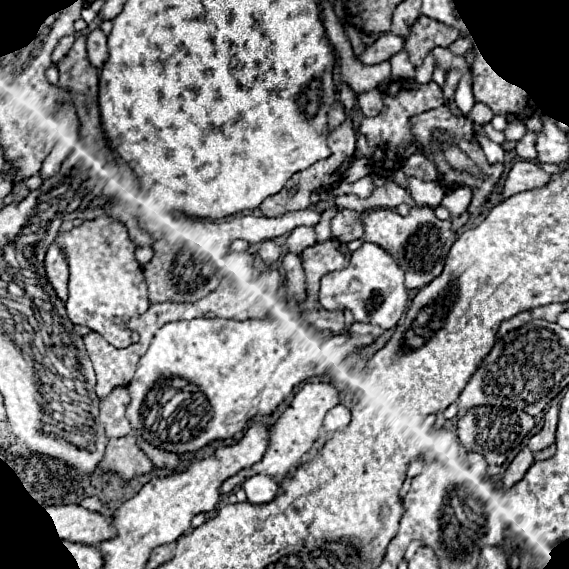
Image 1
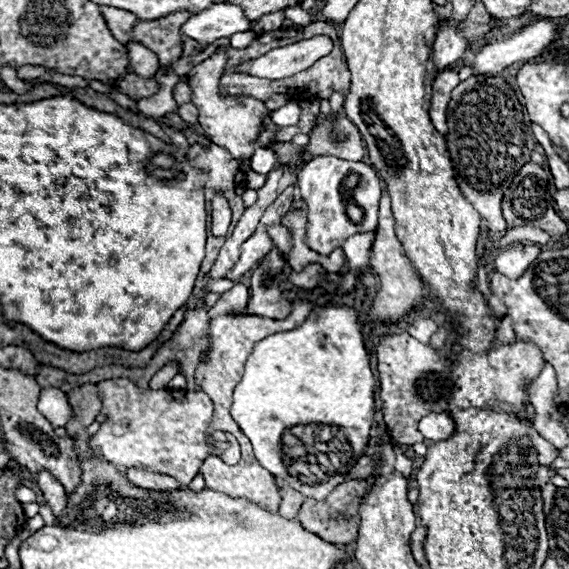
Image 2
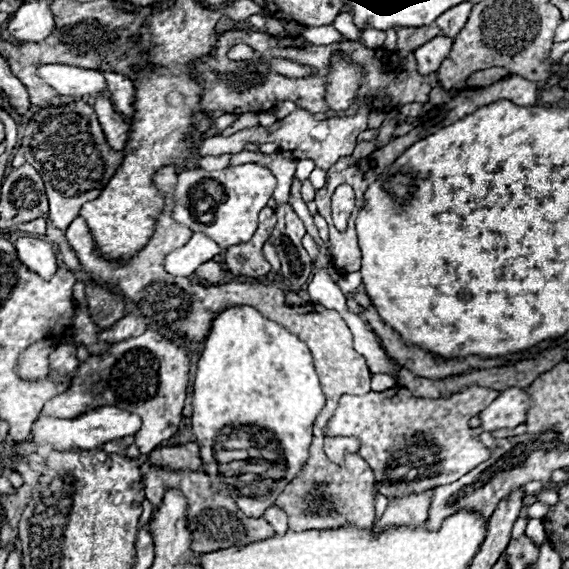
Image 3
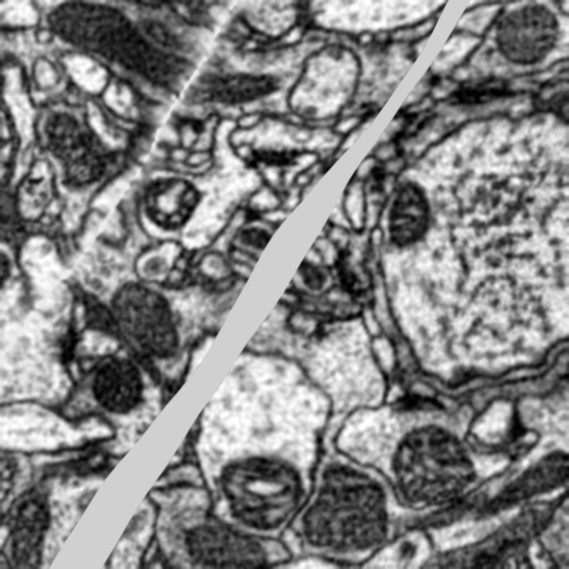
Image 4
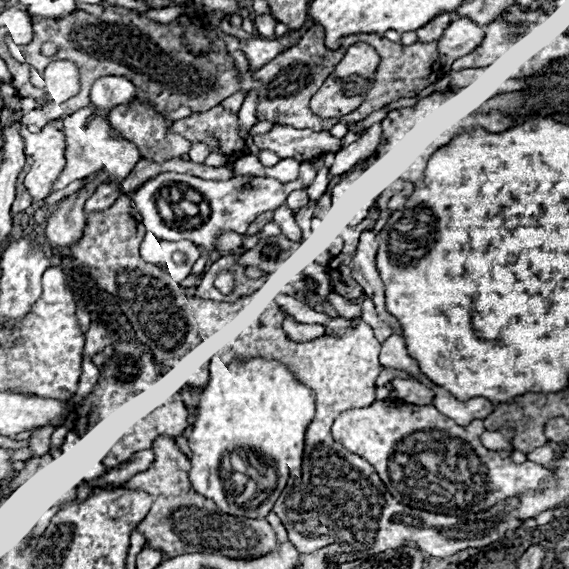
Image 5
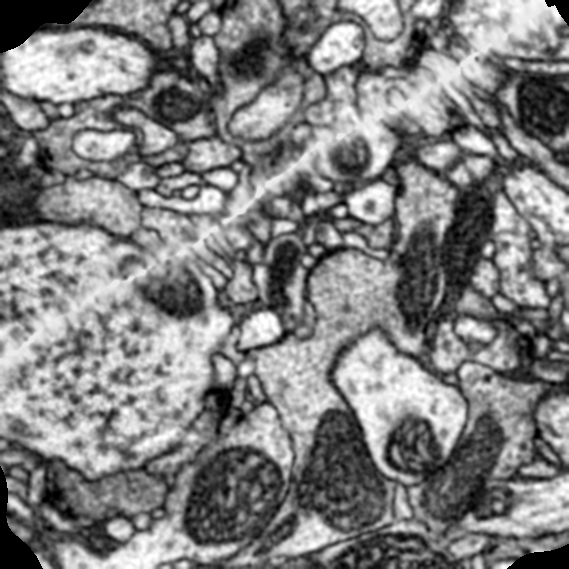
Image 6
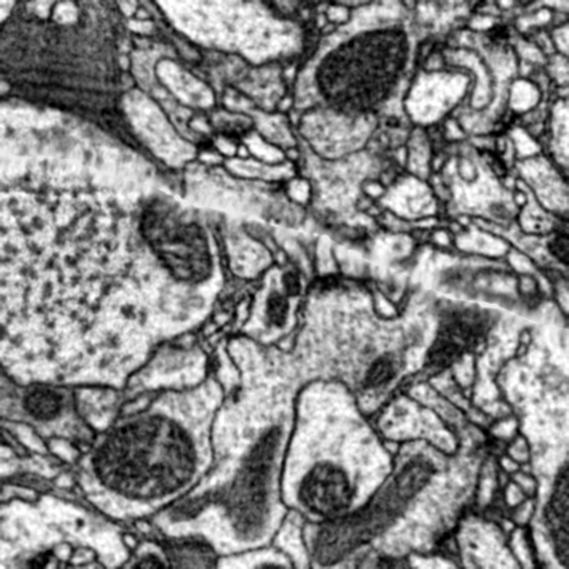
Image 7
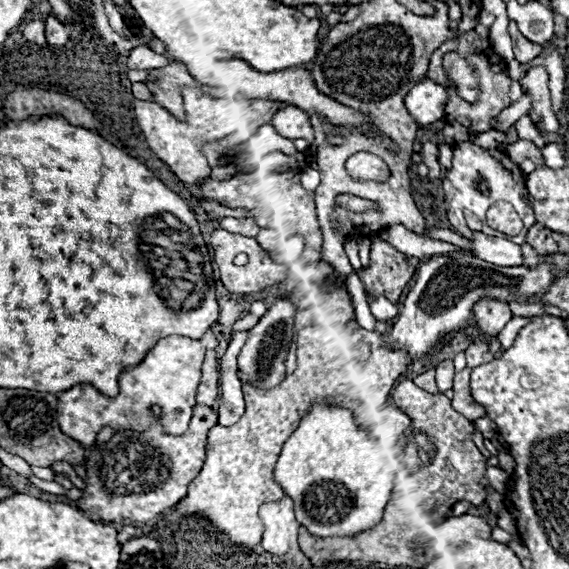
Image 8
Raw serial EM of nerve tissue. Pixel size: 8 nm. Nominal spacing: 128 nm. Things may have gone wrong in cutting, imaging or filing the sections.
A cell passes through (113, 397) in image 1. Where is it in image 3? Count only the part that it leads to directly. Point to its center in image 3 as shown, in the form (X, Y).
(274, 518)

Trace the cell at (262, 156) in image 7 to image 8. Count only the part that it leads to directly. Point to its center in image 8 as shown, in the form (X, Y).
(270, 142)

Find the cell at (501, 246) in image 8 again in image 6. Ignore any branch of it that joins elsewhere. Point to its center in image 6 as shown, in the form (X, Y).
(440, 156)

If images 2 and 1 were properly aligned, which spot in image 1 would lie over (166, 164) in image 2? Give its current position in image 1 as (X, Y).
(309, 110)

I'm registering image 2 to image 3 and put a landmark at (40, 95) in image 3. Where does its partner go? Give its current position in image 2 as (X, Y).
(510, 83)

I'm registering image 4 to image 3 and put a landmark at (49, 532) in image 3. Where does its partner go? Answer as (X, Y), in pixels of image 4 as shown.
(27, 526)

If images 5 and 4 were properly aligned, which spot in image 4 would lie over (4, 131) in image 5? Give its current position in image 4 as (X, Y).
(18, 141)

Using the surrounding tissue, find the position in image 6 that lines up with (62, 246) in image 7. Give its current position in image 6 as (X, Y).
(62, 345)

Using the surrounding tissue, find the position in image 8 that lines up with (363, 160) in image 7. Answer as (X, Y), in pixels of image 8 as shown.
(370, 149)

